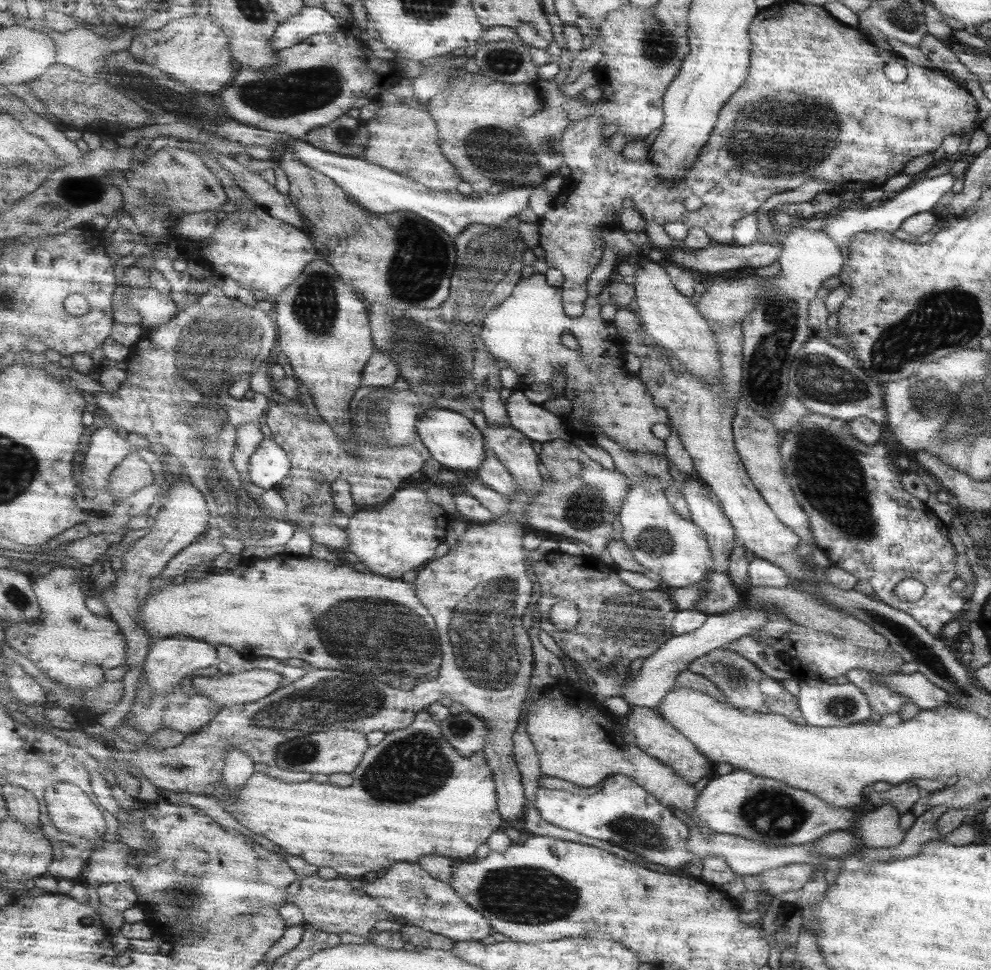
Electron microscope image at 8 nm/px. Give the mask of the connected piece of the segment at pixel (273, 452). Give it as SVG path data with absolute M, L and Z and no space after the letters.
M265 440L257 454L251 458L253 484L263 490L277 488L293 470L293 460L275 440Z

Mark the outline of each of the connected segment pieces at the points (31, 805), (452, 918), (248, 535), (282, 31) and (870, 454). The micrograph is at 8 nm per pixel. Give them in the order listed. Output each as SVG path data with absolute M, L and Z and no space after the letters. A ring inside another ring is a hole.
M5 780L3 794L5 794L5 800L9 804L9 812L13 812L29 828L39 826L41 808L39 808L33 792L29 792L25 788L17 788L13 782Z
M397 862L395 866L389 868L385 876L377 878L375 882L363 880L363 890L369 896L377 898L381 906L385 906L389 912L393 912L399 922L419 926L427 932L447 936L455 942L481 942L491 932L495 932L491 920L487 920L477 908L467 904L451 884L433 878L419 864Z
M211 286L197 304L181 310L181 314L173 318L173 322L157 330L145 330L141 334L141 340L133 344L131 358L125 362L129 380L113 396L97 400L97 406L101 404L101 416L109 418L113 426L123 426L129 434L139 434L149 444L163 444L163 448L171 456L177 456L181 468L191 478L193 486L197 486L209 500L209 510L213 512L213 526L229 534L229 538L237 538L245 548L287 548L289 540L297 532L297 526L289 520L273 520L265 510L261 510L261 506L257 504L259 498L247 494L243 486L243 476L233 460L239 444L239 428L263 422L269 412L271 400L235 400L229 390L237 386L237 380L251 378L267 362L267 356L273 352L275 342L277 318L271 318L269 312L261 312L259 308L245 306L237 298L225 296L221 288Z
M307 6L301 10L301 14L291 16L279 26L277 38L273 40L273 48L277 52L289 50L293 46L301 46L305 40L317 34L337 34L339 30L339 20L331 16L331 12L327 12L325 8Z
M807 414L797 426L783 434L781 462L793 496L807 516L807 524L817 548L829 558L833 568L841 568L853 574L857 582L867 582L873 590L873 600L913 616L915 622L919 622L929 634L939 636L945 624L961 618L961 614L967 610L967 600L963 600L963 594L957 594L949 588L949 584L957 578L959 558L949 540L949 530L925 506L925 502L913 498L903 490L903 472L887 458L887 450L883 446L861 444L857 442L857 438L851 438L847 430L847 422L843 420L821 414ZM905 578L913 578L925 588L923 596L913 604L897 600L893 592L897 582Z

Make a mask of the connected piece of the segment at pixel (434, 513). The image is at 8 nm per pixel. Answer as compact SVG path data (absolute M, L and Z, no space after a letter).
M427 486L403 488L387 506L379 510L361 510L351 518L351 526L347 528L351 540L349 554L371 572L399 580L405 572L435 558L437 548L445 542L447 526L447 510L429 500Z

